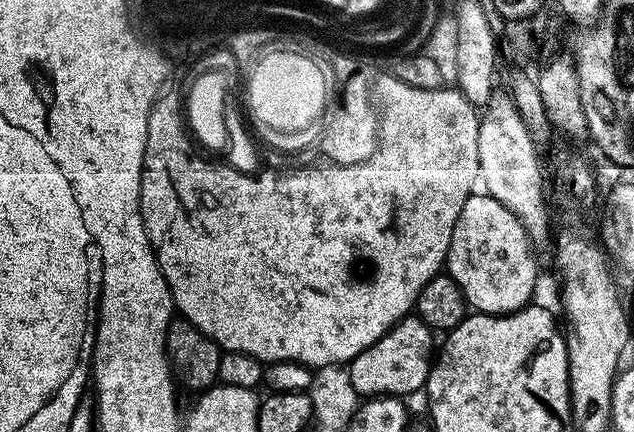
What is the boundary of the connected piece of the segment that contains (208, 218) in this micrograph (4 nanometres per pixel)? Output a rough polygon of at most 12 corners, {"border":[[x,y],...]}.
{"border":[[385,87],[365,167],[141,191],[180,318],[349,360],[480,178],[458,88]]}

